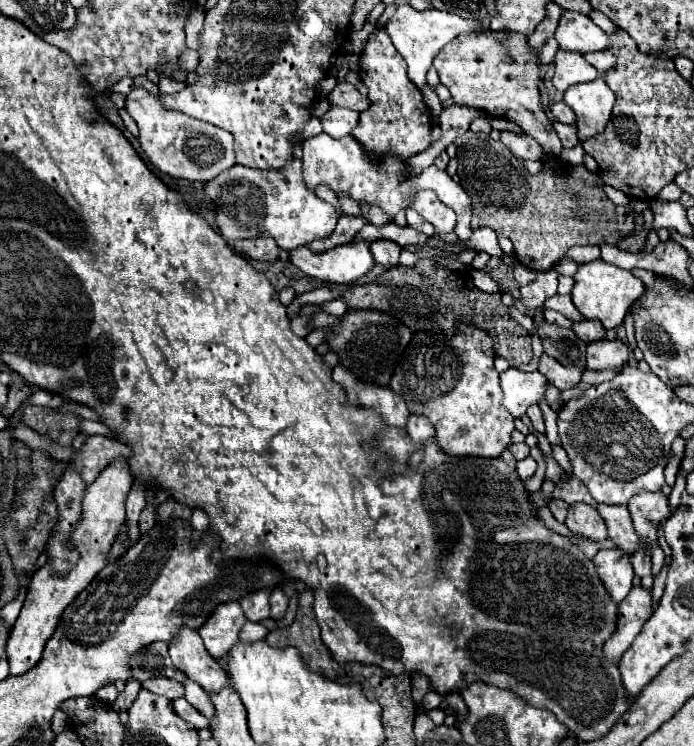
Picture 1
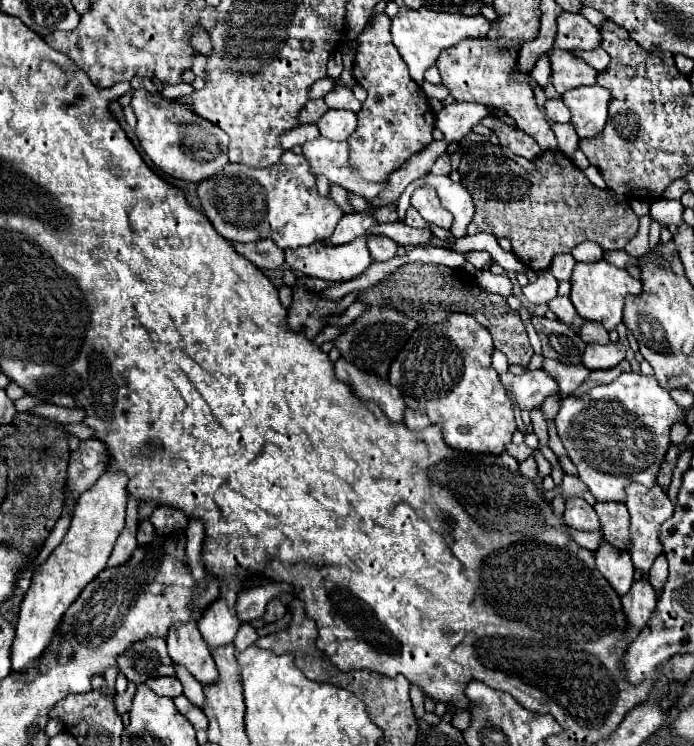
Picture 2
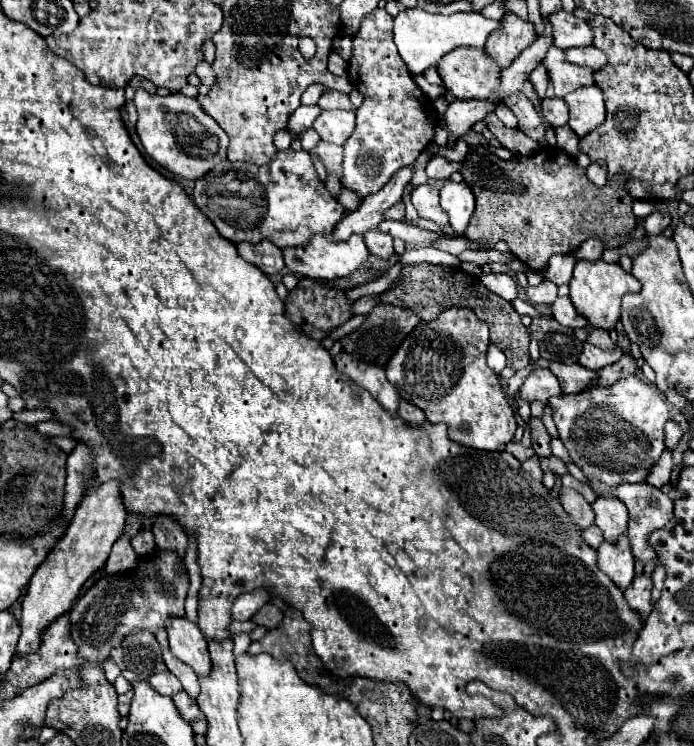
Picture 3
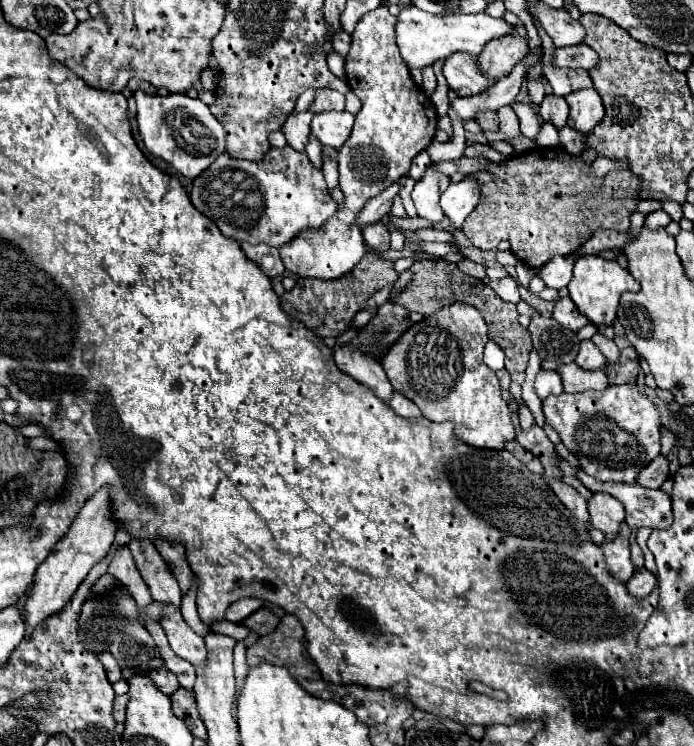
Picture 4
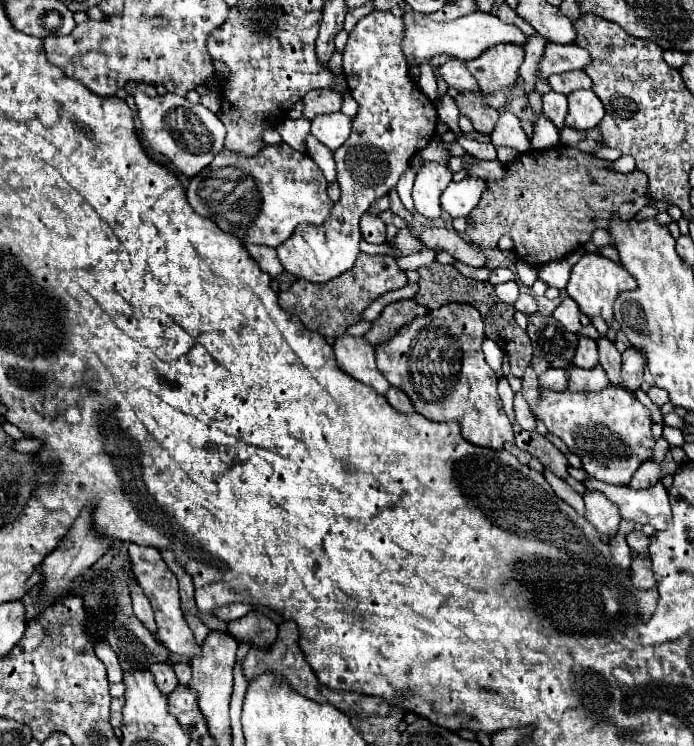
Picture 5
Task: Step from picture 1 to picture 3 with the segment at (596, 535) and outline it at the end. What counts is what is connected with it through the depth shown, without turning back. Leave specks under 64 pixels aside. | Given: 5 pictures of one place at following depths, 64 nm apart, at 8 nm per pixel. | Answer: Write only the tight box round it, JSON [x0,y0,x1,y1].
[560,488,594,530]

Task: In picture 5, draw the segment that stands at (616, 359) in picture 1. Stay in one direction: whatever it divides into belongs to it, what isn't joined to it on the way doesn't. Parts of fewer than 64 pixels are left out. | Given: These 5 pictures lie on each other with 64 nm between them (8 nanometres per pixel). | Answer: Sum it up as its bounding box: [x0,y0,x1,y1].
[572,336,598,368]

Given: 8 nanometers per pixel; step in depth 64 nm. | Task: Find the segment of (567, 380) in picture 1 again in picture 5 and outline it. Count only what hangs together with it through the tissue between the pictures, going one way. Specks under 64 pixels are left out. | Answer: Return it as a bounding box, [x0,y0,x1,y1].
[568,364,608,392]

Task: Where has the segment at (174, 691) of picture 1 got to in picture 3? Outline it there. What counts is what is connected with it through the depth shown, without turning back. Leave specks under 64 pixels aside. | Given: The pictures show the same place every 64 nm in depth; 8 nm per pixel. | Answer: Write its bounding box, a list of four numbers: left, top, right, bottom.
[150,672,182,696]

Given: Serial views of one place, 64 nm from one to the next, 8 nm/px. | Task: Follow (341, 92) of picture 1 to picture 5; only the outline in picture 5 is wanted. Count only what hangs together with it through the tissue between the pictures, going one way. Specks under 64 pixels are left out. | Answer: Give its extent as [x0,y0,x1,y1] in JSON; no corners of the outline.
[302,90,342,120]

